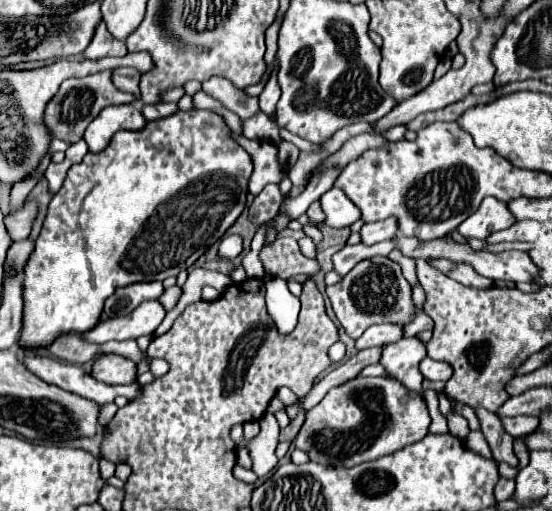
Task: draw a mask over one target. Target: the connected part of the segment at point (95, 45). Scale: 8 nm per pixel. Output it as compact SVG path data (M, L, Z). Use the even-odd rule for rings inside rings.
M101 23L95 31L95 37L91 45L85 49L85 59L103 59L103 57L117 57L117 55L127 55L127 47L123 41L117 41Z

